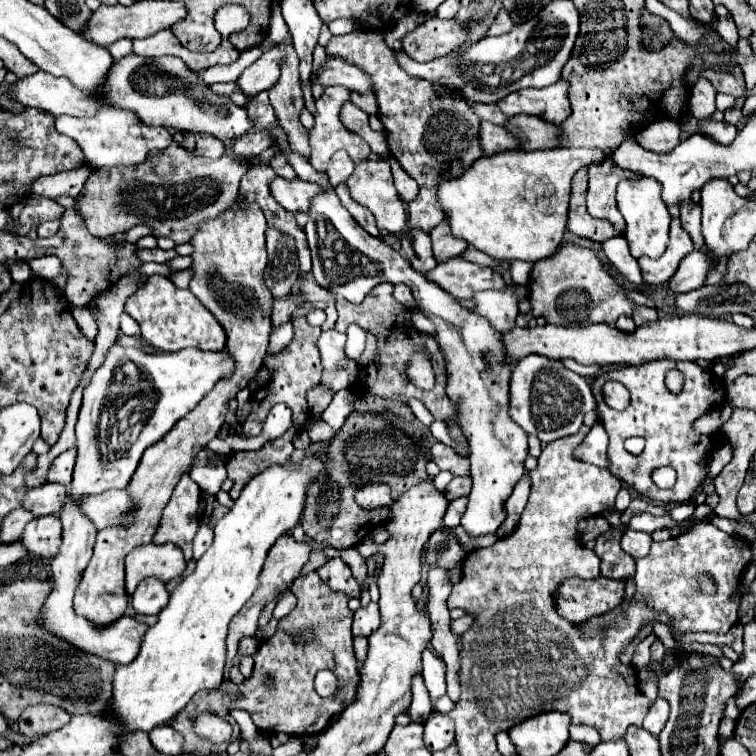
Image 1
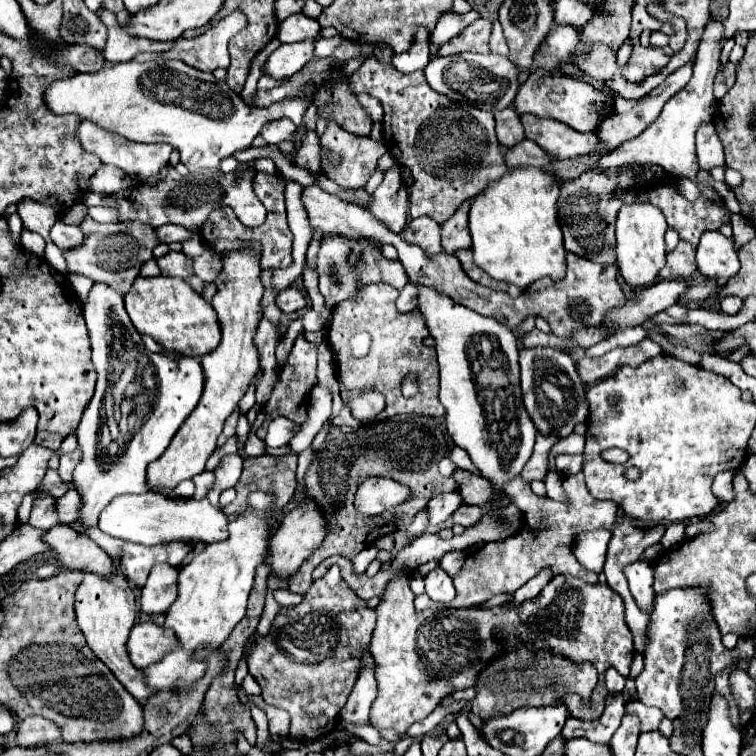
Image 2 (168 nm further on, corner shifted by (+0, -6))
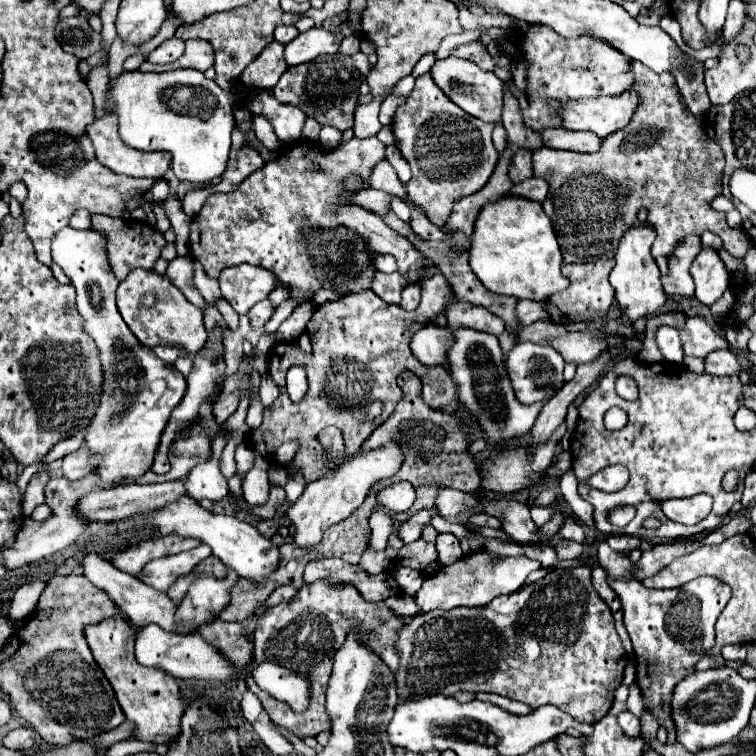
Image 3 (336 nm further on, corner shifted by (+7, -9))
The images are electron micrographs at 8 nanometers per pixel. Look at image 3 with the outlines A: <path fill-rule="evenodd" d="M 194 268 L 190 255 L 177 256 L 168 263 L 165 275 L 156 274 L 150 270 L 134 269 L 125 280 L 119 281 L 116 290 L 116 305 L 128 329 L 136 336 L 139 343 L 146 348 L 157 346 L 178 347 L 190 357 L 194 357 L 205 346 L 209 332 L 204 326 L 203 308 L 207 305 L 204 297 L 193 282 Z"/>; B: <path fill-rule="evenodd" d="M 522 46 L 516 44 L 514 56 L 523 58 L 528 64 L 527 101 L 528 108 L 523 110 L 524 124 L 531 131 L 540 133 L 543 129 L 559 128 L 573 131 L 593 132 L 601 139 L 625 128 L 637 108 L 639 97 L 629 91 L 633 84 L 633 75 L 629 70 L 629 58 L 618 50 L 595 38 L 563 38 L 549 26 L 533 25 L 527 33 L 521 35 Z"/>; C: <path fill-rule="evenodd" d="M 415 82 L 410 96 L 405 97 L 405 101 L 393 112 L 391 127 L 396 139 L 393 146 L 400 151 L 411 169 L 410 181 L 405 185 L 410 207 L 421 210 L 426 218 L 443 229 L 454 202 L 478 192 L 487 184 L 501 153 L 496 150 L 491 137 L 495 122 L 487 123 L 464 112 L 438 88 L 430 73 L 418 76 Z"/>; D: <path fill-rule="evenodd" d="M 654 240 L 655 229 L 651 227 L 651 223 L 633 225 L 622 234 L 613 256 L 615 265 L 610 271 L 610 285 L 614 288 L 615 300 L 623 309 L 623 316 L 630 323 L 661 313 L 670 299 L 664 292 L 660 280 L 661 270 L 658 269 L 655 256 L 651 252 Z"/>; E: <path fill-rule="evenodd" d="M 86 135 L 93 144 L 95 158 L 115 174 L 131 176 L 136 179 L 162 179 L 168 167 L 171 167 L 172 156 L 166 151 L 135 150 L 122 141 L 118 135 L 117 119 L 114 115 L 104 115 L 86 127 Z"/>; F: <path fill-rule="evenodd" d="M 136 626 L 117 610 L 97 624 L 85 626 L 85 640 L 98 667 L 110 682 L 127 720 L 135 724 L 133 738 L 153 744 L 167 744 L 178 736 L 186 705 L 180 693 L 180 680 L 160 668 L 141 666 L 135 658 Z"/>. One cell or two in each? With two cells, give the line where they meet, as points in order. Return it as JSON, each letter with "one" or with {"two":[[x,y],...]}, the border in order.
{"A":{"two":[[165,275],[188,300],[202,309]]},"B":{"two":[[628,91],[566,102],[553,98],[548,104],[560,121],[559,126]]},"C":"one","D":"one","E":"one","F":"one"}

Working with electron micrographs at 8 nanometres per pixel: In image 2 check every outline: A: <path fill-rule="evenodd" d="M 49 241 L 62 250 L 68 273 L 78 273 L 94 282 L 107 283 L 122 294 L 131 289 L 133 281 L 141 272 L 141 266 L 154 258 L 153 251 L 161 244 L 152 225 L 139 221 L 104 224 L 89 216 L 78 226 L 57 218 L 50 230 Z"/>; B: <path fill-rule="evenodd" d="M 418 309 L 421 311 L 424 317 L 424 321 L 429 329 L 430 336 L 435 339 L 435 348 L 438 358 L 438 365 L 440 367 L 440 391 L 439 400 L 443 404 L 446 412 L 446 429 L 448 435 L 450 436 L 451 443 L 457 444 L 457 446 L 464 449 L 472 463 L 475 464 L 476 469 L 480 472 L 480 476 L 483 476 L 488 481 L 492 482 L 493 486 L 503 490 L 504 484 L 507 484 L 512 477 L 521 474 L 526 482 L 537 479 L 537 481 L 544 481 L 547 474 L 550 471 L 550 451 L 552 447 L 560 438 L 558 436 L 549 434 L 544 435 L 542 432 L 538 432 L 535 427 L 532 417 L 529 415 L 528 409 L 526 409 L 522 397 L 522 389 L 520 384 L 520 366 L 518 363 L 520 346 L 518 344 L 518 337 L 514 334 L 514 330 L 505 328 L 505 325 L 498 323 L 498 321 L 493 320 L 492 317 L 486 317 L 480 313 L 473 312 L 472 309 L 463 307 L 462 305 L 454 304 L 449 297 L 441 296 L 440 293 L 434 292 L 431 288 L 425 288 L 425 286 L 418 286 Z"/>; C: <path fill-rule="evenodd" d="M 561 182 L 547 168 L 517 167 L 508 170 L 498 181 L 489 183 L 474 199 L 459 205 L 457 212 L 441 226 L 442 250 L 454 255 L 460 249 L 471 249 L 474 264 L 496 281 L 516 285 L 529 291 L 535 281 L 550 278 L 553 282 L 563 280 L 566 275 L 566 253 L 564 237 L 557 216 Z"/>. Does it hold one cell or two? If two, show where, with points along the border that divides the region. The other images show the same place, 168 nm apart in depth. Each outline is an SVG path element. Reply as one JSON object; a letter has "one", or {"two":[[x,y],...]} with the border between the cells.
{"A":{"two":[[77,226],[84,232],[83,242],[79,247],[62,251]]},"B":{"two":[[538,432],[535,435],[529,459],[520,470],[521,473]]},"C":{"two":[[474,199],[469,207],[467,217],[471,237],[470,248]]}}

